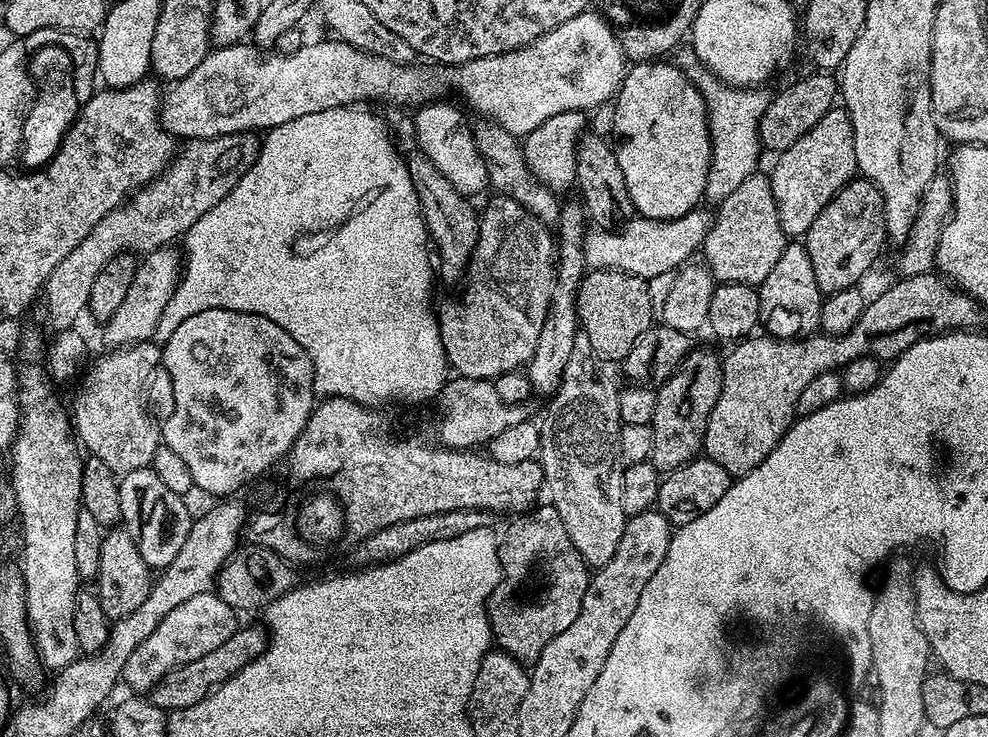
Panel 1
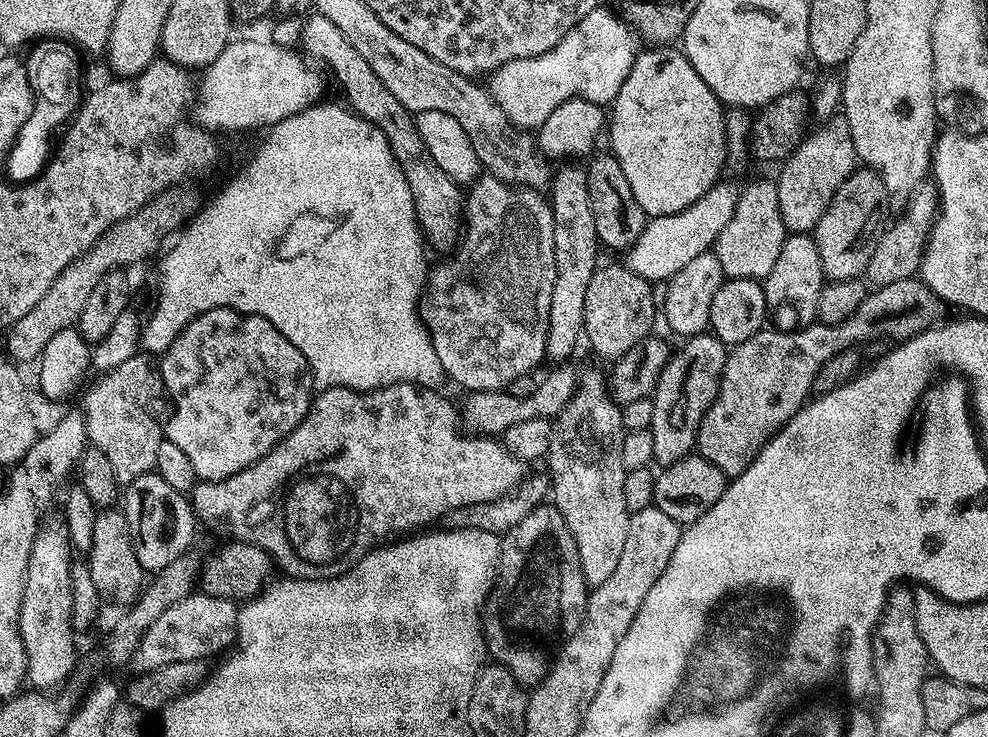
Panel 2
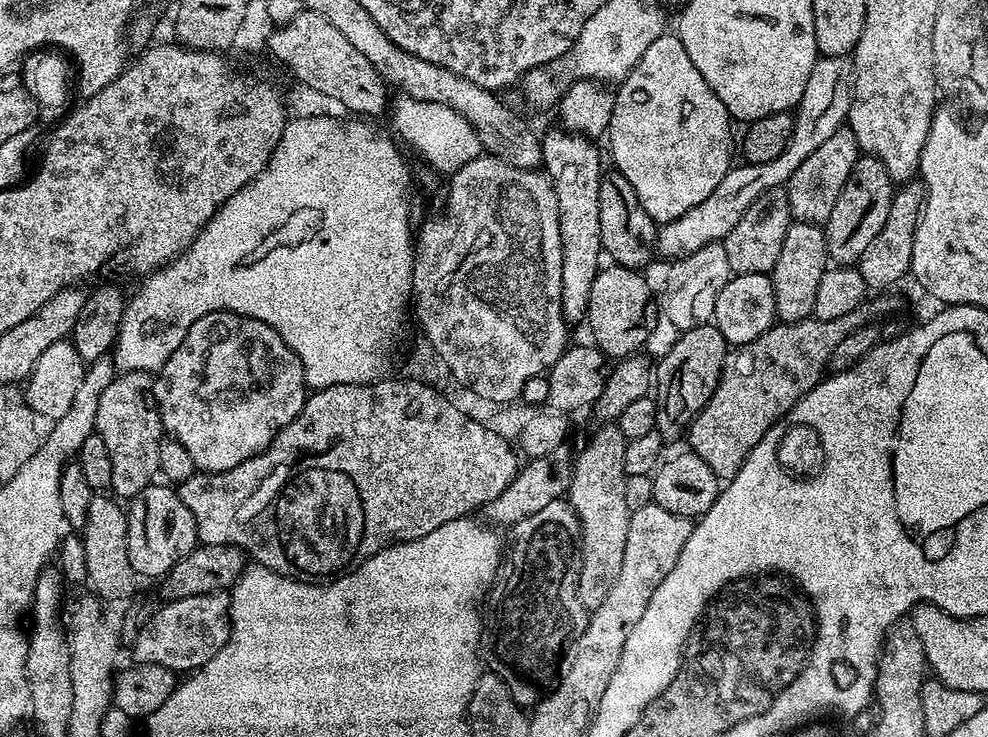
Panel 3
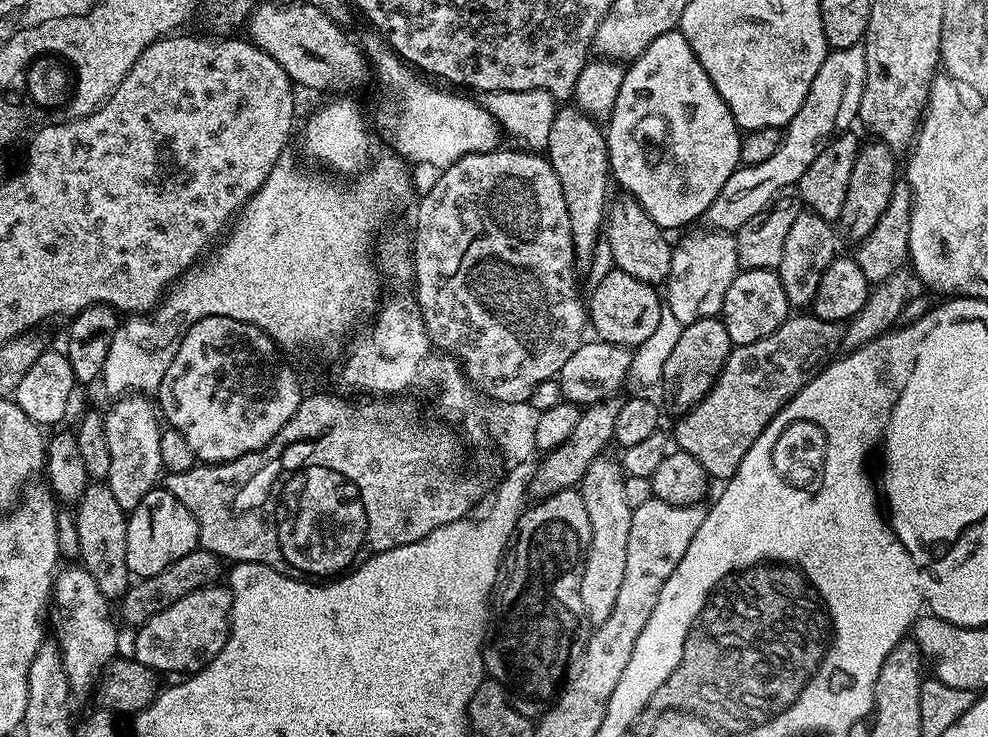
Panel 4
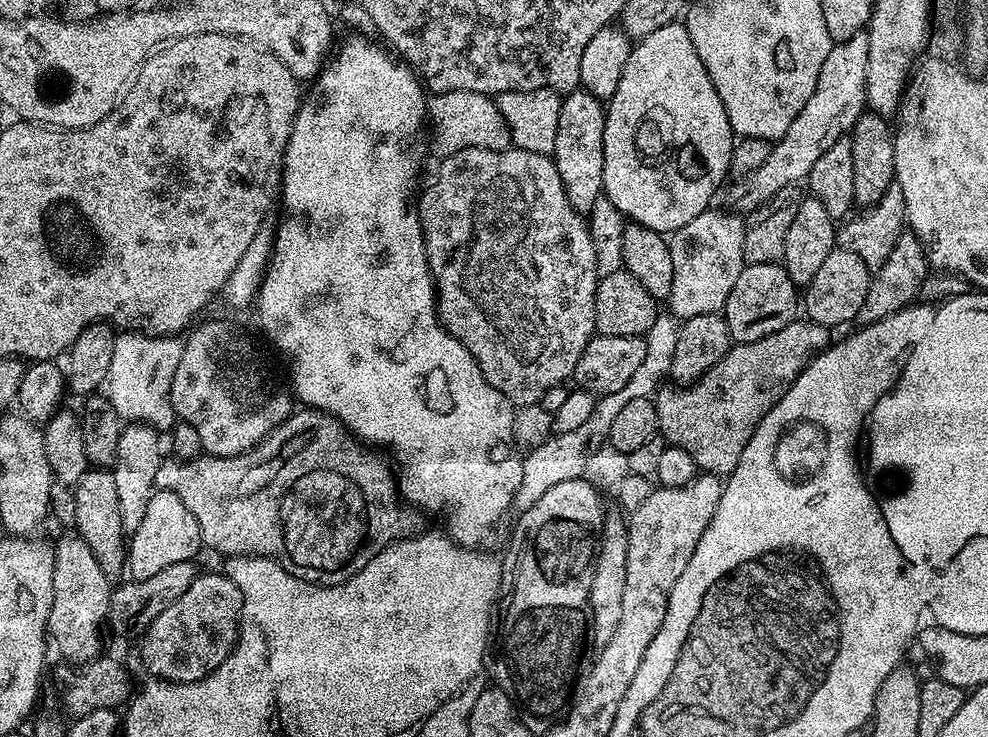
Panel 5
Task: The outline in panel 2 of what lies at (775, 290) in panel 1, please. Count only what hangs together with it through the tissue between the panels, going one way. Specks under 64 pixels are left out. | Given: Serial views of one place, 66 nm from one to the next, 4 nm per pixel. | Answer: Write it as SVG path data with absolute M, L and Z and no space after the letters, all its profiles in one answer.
M793 232L785 235L778 262L774 270L762 282L766 294L766 306L771 323L784 332L804 328L816 320L818 294L822 294L826 277L822 270L822 258L818 258L815 235L806 232Z

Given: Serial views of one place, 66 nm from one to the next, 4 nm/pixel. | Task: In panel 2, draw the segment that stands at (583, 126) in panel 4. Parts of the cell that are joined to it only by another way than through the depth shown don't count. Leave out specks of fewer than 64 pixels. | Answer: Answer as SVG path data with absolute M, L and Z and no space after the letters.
M564 162L551 173L550 203L554 218L554 294L550 294L550 326L546 334L545 357L553 365L571 361L576 343L584 336L586 290L598 267L596 255L602 252L594 230L594 210L590 210L590 186L586 186L587 167Z

